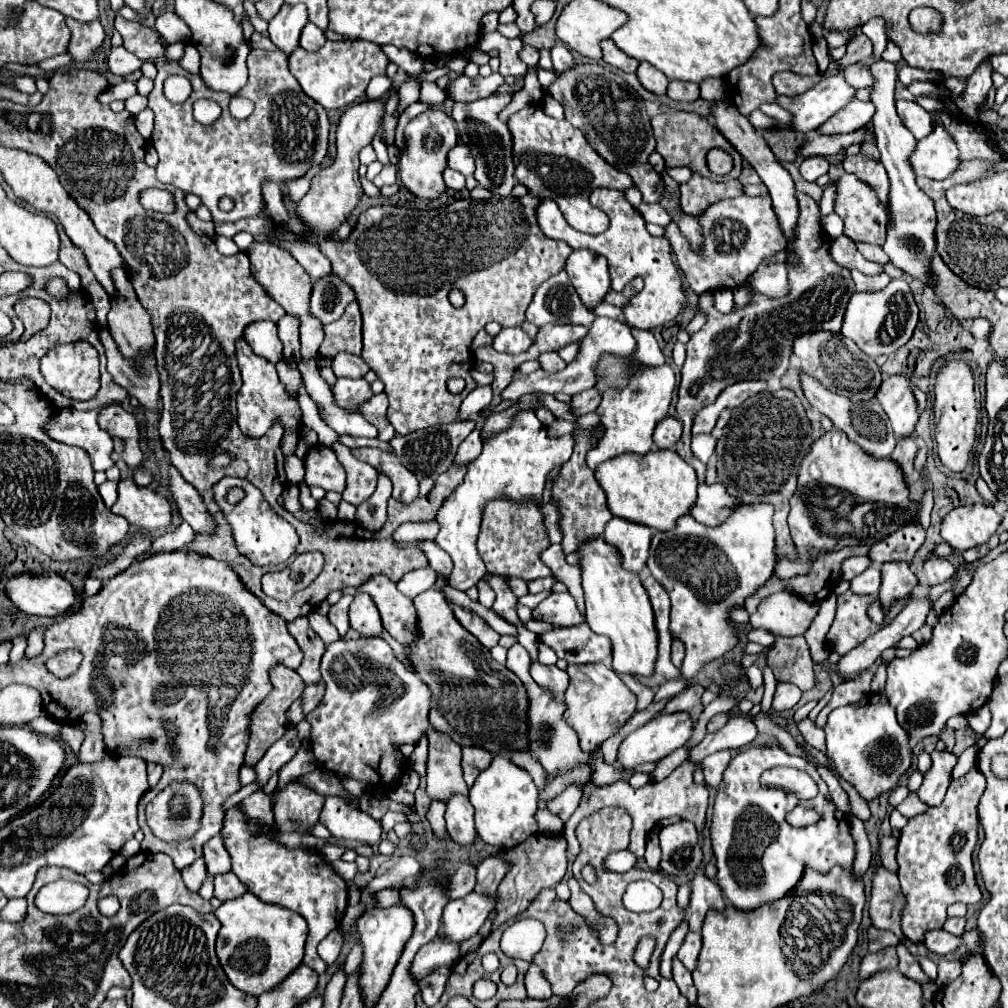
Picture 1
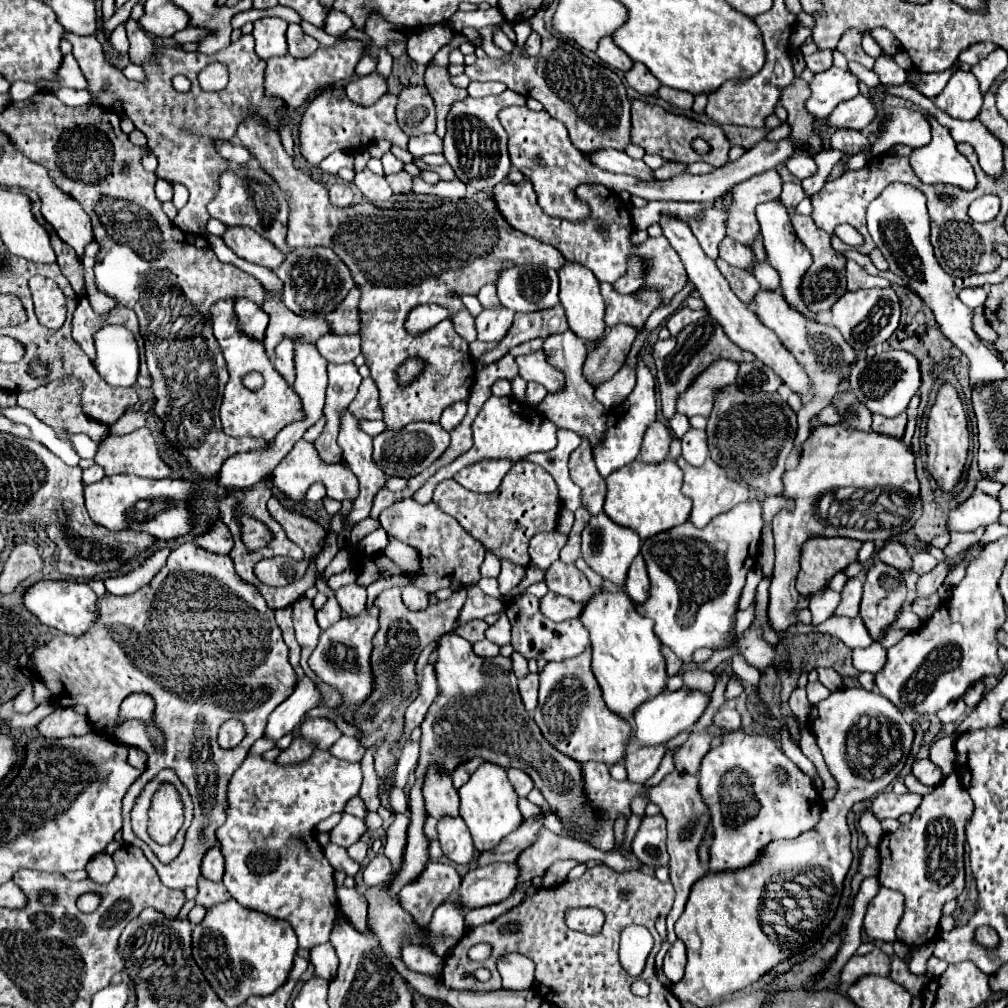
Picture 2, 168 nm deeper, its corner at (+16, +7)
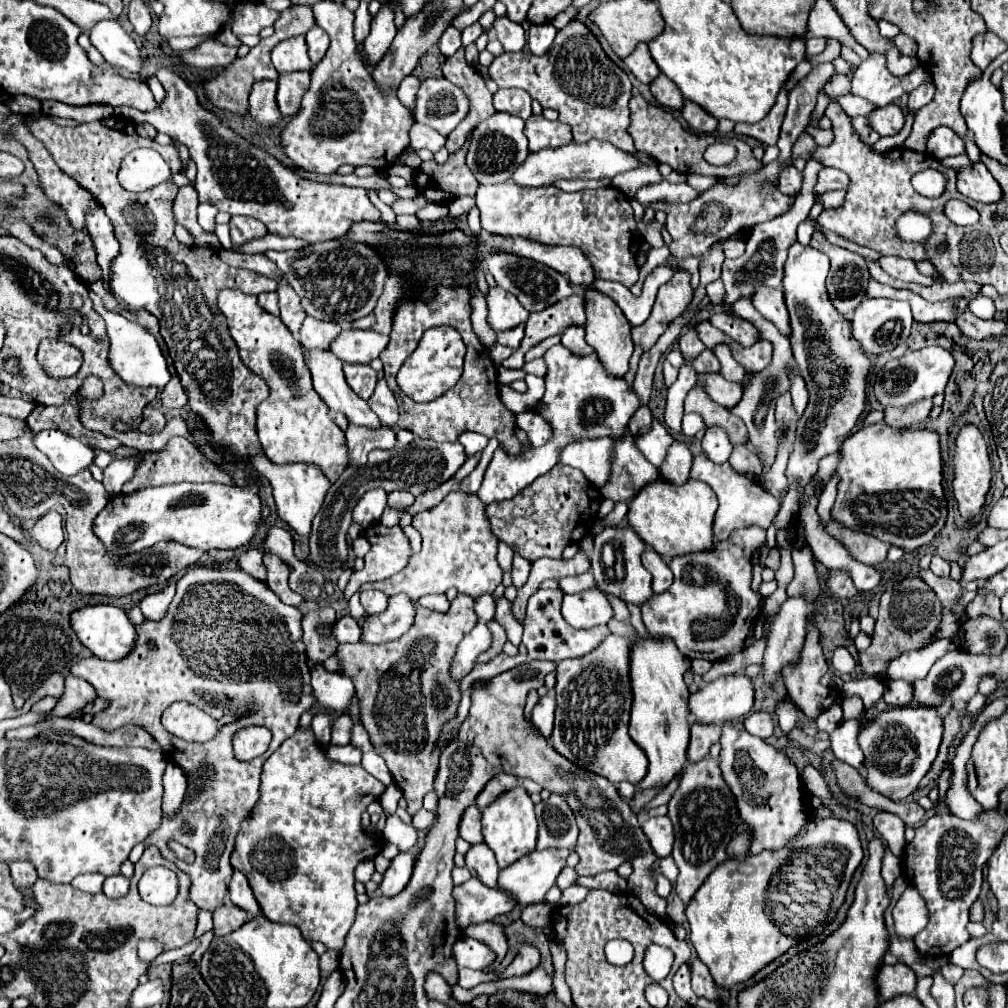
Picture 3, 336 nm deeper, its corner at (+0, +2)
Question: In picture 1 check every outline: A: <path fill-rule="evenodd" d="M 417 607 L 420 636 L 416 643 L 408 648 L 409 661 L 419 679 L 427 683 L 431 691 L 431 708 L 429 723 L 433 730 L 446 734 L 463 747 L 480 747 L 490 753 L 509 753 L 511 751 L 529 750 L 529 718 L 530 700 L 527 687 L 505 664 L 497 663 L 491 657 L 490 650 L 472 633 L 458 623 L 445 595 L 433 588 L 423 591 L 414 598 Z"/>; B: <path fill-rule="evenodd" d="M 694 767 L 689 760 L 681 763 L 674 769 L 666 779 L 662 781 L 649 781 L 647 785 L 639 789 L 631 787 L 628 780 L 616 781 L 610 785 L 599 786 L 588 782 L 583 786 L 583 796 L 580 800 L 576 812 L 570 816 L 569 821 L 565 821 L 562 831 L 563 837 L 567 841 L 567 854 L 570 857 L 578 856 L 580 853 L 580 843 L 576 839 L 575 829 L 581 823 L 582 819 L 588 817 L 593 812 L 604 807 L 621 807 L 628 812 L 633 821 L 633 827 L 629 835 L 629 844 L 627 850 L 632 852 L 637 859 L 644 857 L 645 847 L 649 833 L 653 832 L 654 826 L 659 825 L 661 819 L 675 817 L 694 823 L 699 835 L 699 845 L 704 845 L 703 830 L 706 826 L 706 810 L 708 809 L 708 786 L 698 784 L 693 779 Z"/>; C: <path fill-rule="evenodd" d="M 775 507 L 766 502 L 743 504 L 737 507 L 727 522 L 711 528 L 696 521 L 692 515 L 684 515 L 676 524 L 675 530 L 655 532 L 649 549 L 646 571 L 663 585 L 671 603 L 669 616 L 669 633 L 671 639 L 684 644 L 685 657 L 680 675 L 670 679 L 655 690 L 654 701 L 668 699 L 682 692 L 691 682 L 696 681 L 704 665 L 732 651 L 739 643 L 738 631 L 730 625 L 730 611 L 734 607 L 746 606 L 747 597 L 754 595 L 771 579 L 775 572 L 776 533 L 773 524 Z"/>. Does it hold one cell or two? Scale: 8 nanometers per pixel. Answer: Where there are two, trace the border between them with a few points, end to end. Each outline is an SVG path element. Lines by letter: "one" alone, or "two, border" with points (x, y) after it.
A: one
B: one
C: one

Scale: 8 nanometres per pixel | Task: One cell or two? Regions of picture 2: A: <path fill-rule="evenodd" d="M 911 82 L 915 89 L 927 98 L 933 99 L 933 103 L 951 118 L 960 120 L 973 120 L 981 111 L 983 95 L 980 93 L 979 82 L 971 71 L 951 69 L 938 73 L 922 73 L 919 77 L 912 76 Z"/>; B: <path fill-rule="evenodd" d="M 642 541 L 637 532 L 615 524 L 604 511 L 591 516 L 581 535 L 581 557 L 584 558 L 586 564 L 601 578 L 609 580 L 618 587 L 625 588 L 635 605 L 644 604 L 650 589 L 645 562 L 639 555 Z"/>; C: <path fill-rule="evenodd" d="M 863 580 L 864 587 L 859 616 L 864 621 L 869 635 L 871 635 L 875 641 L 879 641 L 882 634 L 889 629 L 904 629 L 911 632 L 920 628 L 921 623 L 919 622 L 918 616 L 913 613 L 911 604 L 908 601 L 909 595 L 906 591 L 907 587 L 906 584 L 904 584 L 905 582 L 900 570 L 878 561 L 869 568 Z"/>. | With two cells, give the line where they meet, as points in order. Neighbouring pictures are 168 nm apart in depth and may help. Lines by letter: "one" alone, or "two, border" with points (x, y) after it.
A: two, border (953, 72), (940, 91), (932, 98)
B: two, border (639, 555), (631, 562), (627, 569), (623, 586)
C: two, border (908, 602), (898, 611), (888, 626), (889, 628)

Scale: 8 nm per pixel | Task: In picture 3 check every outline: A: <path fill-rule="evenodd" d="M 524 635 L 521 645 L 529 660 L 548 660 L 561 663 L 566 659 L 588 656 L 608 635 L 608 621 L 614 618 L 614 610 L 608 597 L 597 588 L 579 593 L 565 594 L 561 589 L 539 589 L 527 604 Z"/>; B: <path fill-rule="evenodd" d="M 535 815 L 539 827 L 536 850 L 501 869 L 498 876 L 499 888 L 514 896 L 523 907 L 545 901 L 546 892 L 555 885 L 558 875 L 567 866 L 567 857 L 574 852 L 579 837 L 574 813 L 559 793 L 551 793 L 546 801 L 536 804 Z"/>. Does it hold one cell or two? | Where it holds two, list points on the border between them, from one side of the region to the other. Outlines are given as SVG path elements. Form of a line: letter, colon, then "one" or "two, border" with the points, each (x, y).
A: two, border (565, 594), (562, 597), (560, 611), (572, 626), (589, 628), (600, 624), (606, 625)
B: two, border (572, 849), (567, 847), (547, 847), (536, 850)

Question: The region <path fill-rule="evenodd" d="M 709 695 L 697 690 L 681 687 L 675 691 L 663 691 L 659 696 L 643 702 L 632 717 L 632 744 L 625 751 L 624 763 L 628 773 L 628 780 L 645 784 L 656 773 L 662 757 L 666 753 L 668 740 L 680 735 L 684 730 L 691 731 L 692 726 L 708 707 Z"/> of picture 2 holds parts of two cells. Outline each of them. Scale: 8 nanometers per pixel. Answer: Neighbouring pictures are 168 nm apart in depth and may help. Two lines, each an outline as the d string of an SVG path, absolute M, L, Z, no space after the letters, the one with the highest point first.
M681 687L675 691L663 691L659 696L643 702L632 717L632 744L637 747L665 745L668 740L680 735L684 730L691 731L692 726L708 707L709 695L697 690Z
M631 745L625 751L624 763L628 773L628 780L645 784L656 773L662 757L666 753L666 746L637 747Z

